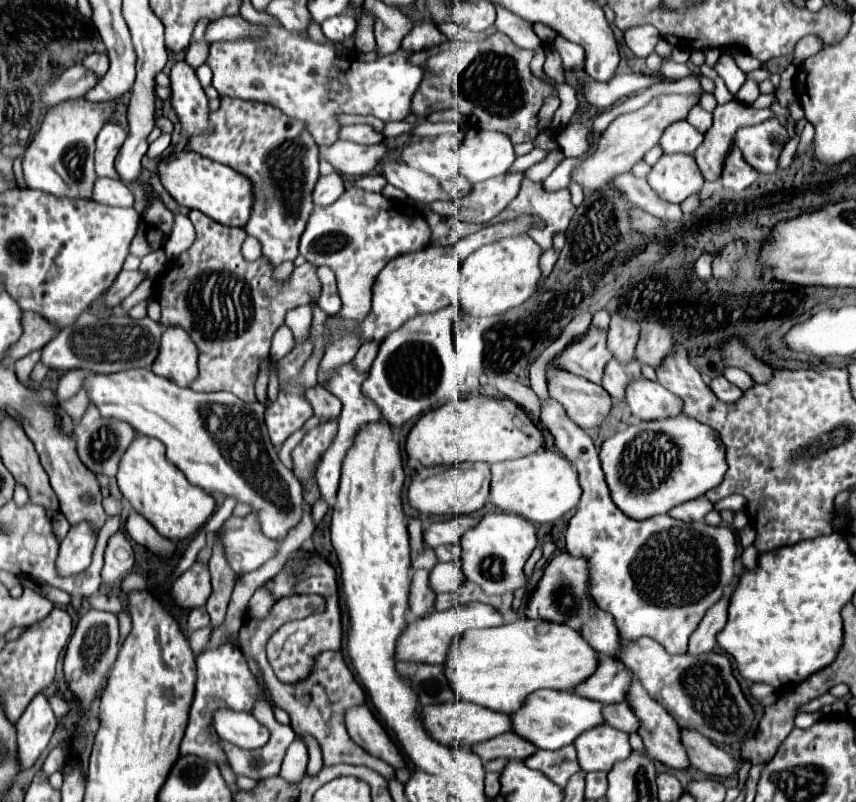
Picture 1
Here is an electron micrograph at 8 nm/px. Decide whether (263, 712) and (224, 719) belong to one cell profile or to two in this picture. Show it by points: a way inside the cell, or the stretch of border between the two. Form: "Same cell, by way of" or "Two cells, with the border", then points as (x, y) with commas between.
Two cells, with the border (222, 740), (246, 750), (264, 747), (270, 739), (269, 729), (262, 723), (259, 723), (252, 713)

